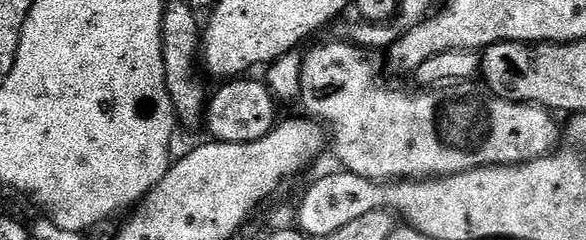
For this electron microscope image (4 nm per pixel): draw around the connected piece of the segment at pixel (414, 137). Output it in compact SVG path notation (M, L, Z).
M318 43L310 52L302 55L302 72L300 73L300 103L306 106L305 114L311 119L317 119L319 123L328 125L329 134L332 136L332 151L338 154L338 159L345 170L354 175L377 179L379 181L401 181L404 179L432 179L444 175L459 175L465 171L471 171L477 167L511 167L517 163L527 163L530 159L543 158L555 150L560 143L560 123L545 107L539 107L532 103L513 103L504 97L494 94L489 87L478 81L465 83L450 83L439 86L437 89L422 89L418 91L405 91L402 87L389 87L382 80L382 67L384 71L384 59L377 50L367 49L347 43Z

